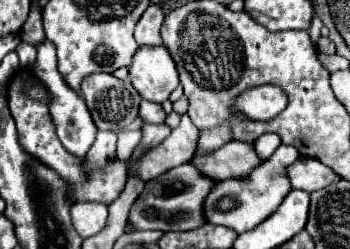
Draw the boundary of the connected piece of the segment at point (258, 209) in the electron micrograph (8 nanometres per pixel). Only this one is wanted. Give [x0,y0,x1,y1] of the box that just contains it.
[204,145,298,233]

